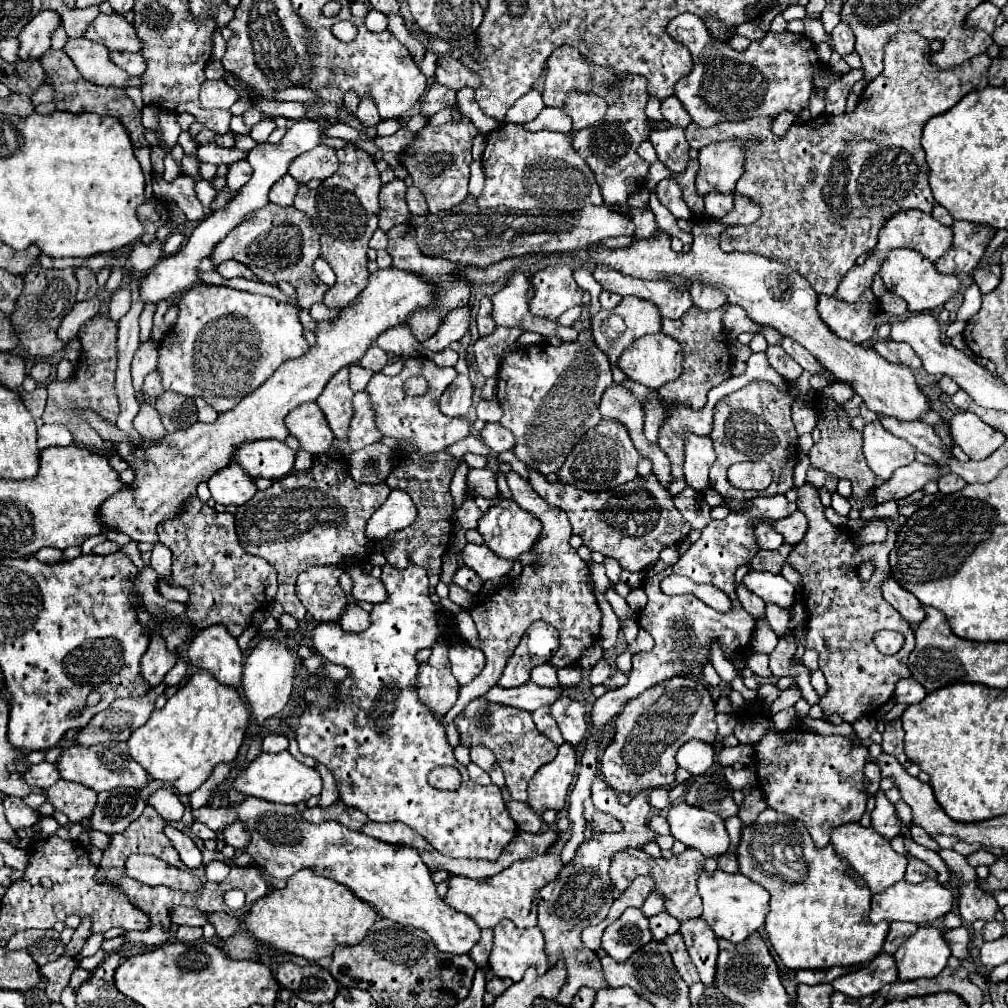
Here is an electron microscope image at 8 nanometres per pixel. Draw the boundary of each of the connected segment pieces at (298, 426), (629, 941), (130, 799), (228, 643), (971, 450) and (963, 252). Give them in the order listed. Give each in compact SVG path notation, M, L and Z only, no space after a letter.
M304 403L288 413L286 427L294 435L302 449L312 455L322 455L330 449L334 435L324 419L324 413L316 403Z
M626 909L602 933L602 949L616 961L626 961L632 951L640 949L652 939L648 919L640 909Z
M116 787L112 791L98 793L98 805L94 809L88 827L102 833L114 835L126 831L126 827L136 821L146 807L146 801L140 799L138 789Z
M222 625L200 629L190 641L188 659L194 667L210 671L222 685L240 689L244 653Z
M960 411L950 419L952 439L970 459L986 459L990 453L994 453L1006 437L1000 435L994 427L988 427L982 419L978 419L976 413Z
M954 221L952 247L936 261L940 273L972 273L988 249L990 239L996 235L994 227L976 225L970 221Z

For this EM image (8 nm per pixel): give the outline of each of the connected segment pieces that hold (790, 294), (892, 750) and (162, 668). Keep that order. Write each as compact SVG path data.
M696 223L692 229L694 243L690 253L676 253L670 247L670 235L666 231L656 229L656 233L648 239L636 239L628 247L588 247L584 251L576 253L564 253L574 259L578 265L588 265L590 269L596 267L612 267L624 275L640 277L640 279L662 279L670 281L678 287L692 285L694 281L704 285L718 287L726 297L728 303L736 303L744 307L748 317L756 323L774 327L782 335L790 335L800 345L804 345L828 371L834 373L838 381L846 381L854 387L854 391L864 399L868 409L872 409L878 415L896 417L900 421L920 421L920 417L928 411L932 411L930 399L920 391L920 387L914 381L912 369L906 365L894 365L882 359L872 347L864 349L860 345L852 345L850 341L844 341L836 337L828 327L824 327L824 321L818 317L816 303L818 293L810 287L806 279L802 279L800 273L792 271L790 267L770 261L762 255L738 255L738 253L724 253L720 249L720 233L728 225L724 223Z
M894 719L892 723L886 723L886 729L882 733L882 749L884 753L894 755L904 767L908 767L912 761L906 757L904 753L904 731L902 731L902 723L900 719Z
M152 637L148 651L140 659L140 669L142 669L144 681L150 687L160 685L164 675L174 667L174 663L176 663L176 653L168 653L164 641L160 637Z

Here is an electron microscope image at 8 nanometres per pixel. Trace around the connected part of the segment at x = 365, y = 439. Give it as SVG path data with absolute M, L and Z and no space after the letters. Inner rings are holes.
M360 391L354 395L354 419L350 425L350 449L358 451L370 443L382 439L380 431L376 431L374 423L376 413L372 411L372 403L368 403L368 391Z

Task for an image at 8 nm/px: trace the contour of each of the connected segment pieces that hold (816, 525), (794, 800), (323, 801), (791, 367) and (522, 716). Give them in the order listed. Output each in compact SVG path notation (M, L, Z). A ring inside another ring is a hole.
M808 483L802 485L798 489L800 499L798 499L798 509L808 517L808 533L806 537L794 545L792 553L788 555L786 561L790 561L794 565L794 569L800 571L802 575L802 595L804 595L804 603L808 609L808 633L806 633L806 647L816 649L820 653L820 671L826 677L826 685L828 691L826 695L820 697L820 707L824 711L824 721L830 723L832 715L840 715L846 723L854 723L860 717L866 715L876 715L878 709L888 703L892 699L894 693L894 685L898 679L902 677L910 677L906 659L910 655L910 651L914 649L914 633L908 627L906 619L900 619L900 613L882 597L880 593L880 583L882 579L890 573L888 567L888 553L894 547L896 541L896 533L888 533L884 543L872 543L866 547L854 547L852 545L852 537L846 533L846 529L834 527L826 517L824 517L824 505L820 503L818 491L814 487L810 487ZM866 559L874 559L876 561L876 571L874 577L870 579L870 583L862 583L856 575L858 575L858 565L864 563ZM882 629L892 629L904 635L906 645L896 653L896 655L880 655L880 651L874 645L874 635Z
M750 713L748 719L766 727L766 735L754 743L754 751L758 785L770 809L804 821L816 847L830 843L832 829L860 821L868 801L864 783L866 747L856 747L840 735L820 735L810 729L778 731L774 721L762 713Z
M318 765L316 771L322 777L322 793L320 793L320 807L328 807L334 801L338 801L338 787L336 787L336 779L332 775L332 771L328 771L328 767Z
M770 345L766 349L766 357L770 361L770 365L784 377L784 379L798 379L802 375L802 367L780 347L780 345Z
M474 699L456 719L456 729L460 731L460 743L464 747L484 745L494 751L496 763L502 767L506 775L506 787L516 801L526 801L526 787L532 775L552 761L556 757L558 745L552 743L548 737L538 733L532 715L528 711L520 711L514 707L500 707L494 703L488 703L484 699Z

